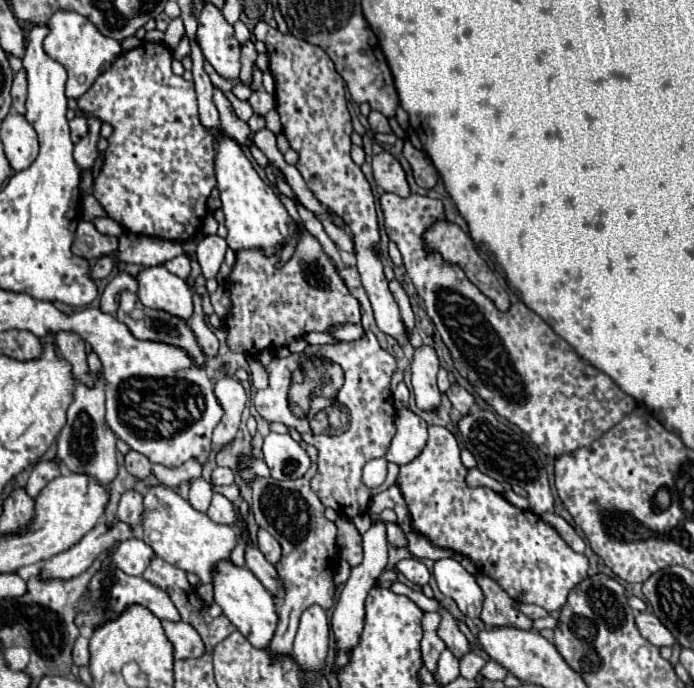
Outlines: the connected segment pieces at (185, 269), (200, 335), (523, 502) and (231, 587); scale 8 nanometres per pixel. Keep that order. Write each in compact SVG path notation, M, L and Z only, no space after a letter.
M181 254L181 256L177 256L177 258L169 260L169 262L165 262L165 268L167 268L171 274L177 274L177 276L183 278L183 280L191 274L191 262L189 262L189 258L187 258L185 254Z
M193 294L193 304L195 304L195 312L193 312L193 318L189 320L189 326L195 332L195 338L197 338L199 346L201 346L201 350L203 350L203 354L207 358L215 358L217 352L219 352L219 340L217 340L217 336L213 334L213 330L203 320L201 298L197 294Z
M511 489L505 490L501 493L501 495L511 504L517 506L521 509L528 509L529 502L526 497L519 496L515 494Z
M231 560L217 564L213 588L215 588L215 602L221 606L223 614L227 614L231 624L253 644L253 648L265 650L271 644L271 636L275 634L275 628L279 624L279 612L273 594L263 588L263 584L255 578L255 574L251 574L247 568L233 566Z

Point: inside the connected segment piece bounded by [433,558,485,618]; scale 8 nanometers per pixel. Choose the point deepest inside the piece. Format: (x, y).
(454, 581)

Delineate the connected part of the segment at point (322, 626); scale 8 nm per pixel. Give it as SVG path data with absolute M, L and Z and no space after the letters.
M311 606L301 614L293 644L293 660L305 672L323 672L329 650L329 624L321 606Z

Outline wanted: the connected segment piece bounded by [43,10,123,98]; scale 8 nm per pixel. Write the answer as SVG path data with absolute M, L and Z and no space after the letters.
M59 10L55 12L51 18L49 18L49 36L45 38L43 42L43 48L45 52L61 62L65 68L67 68L67 74L69 74L69 80L67 80L67 96L69 98L79 98L81 94L85 94L91 84L95 82L95 78L111 68L111 64L121 56L121 44L117 40L111 40L107 36L103 36L95 24L91 24L85 16L77 14L77 12L71 12L71 10Z

